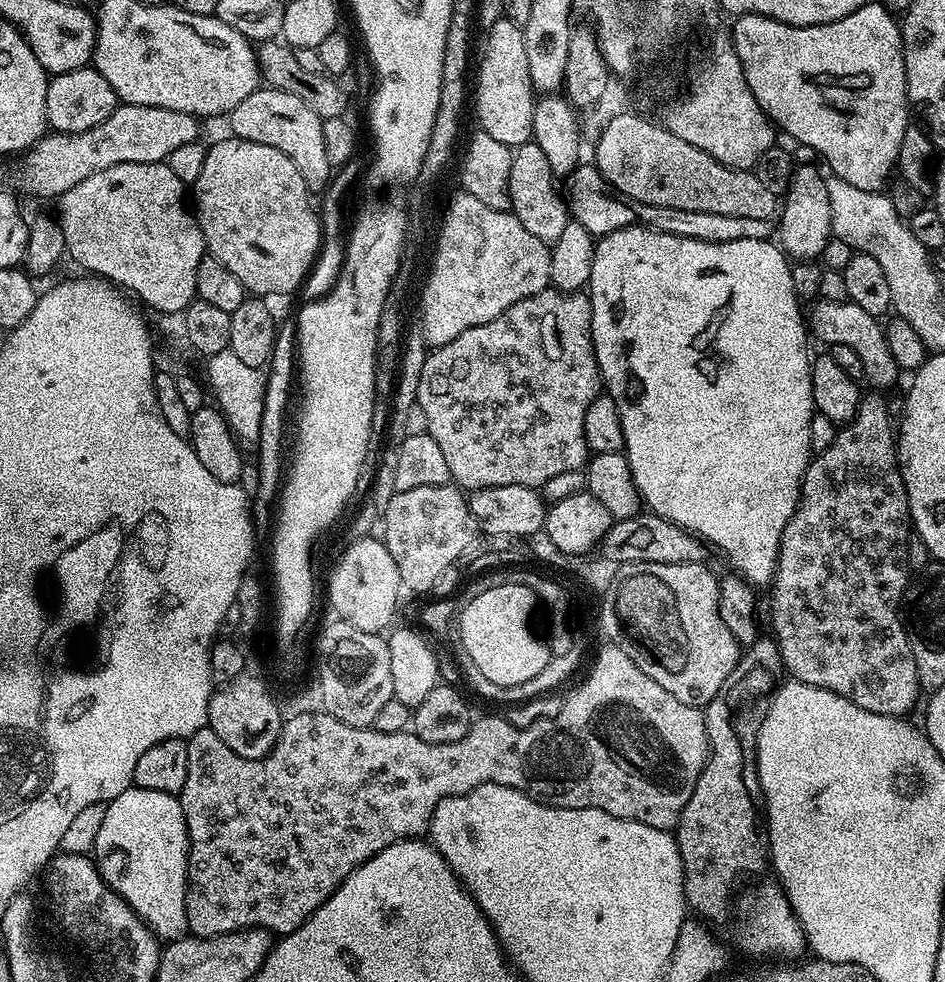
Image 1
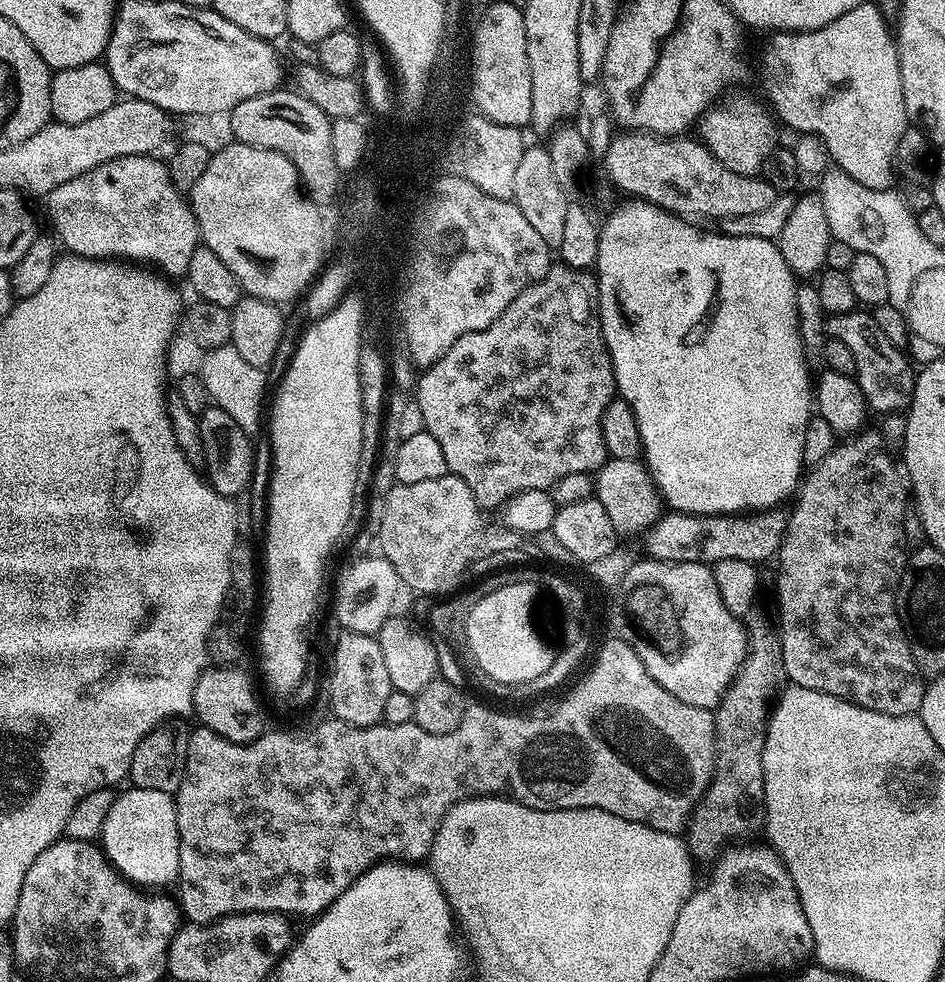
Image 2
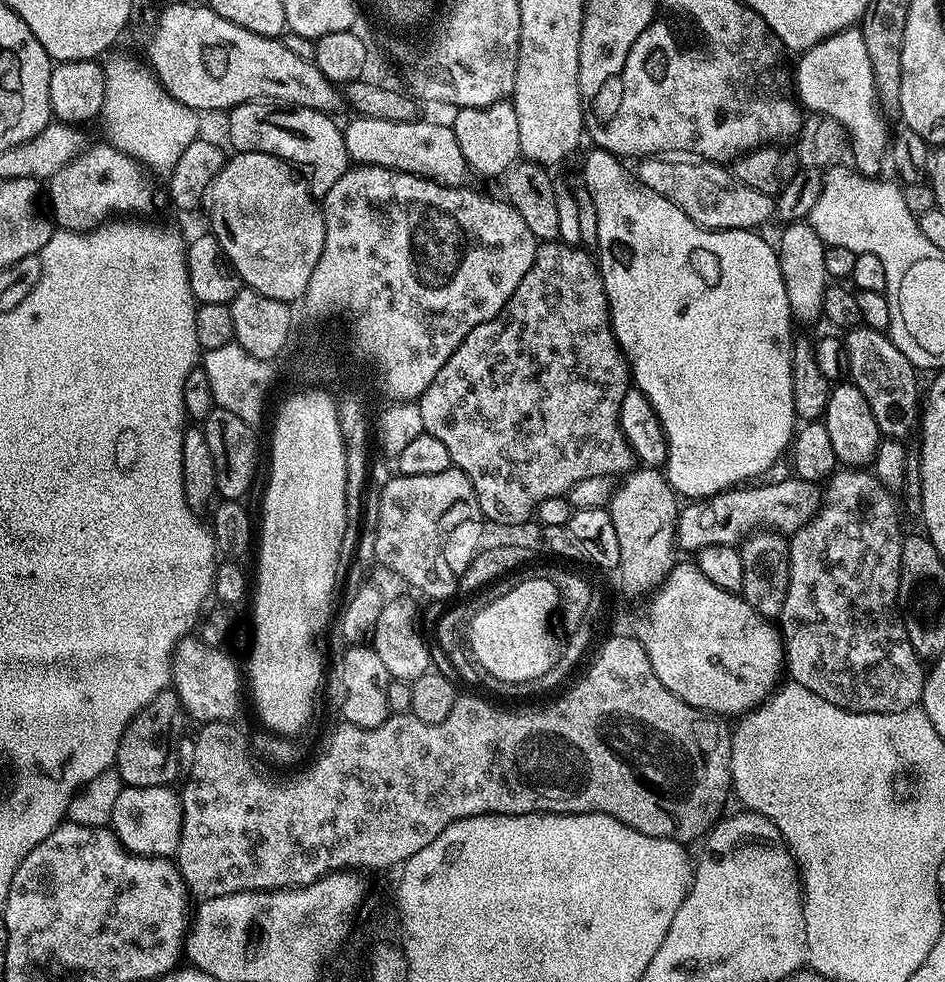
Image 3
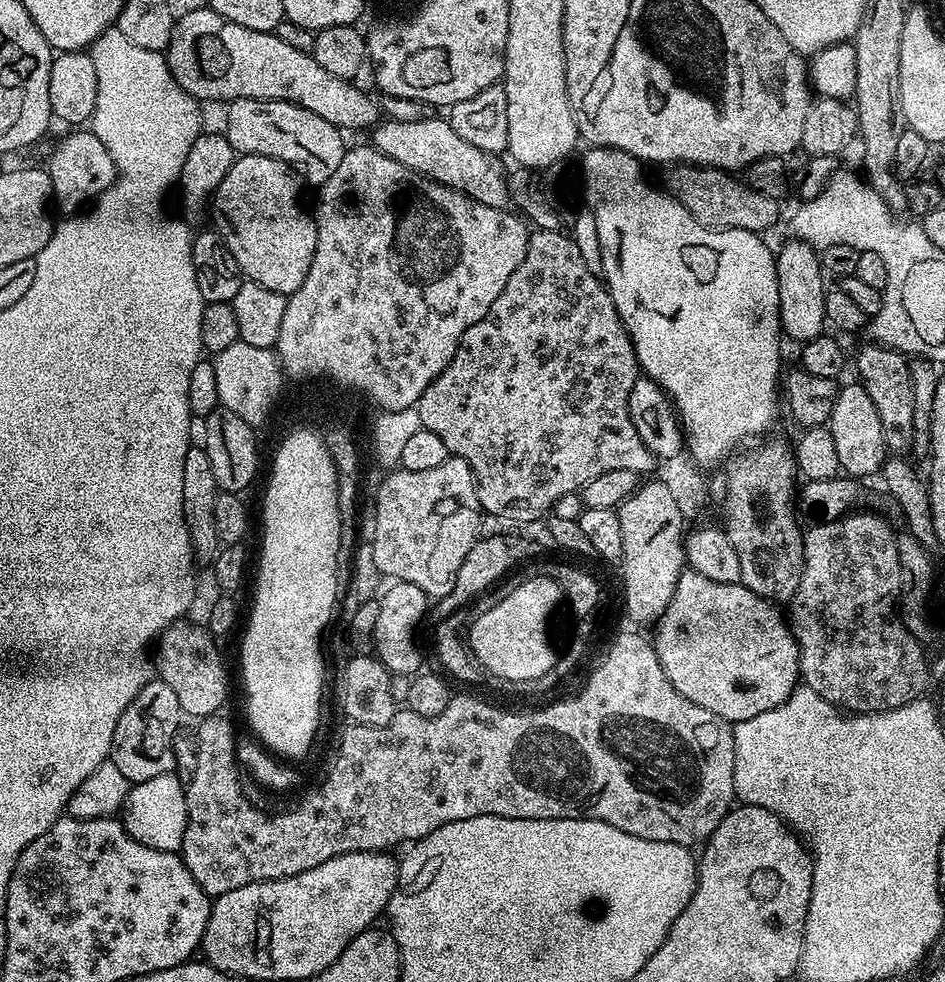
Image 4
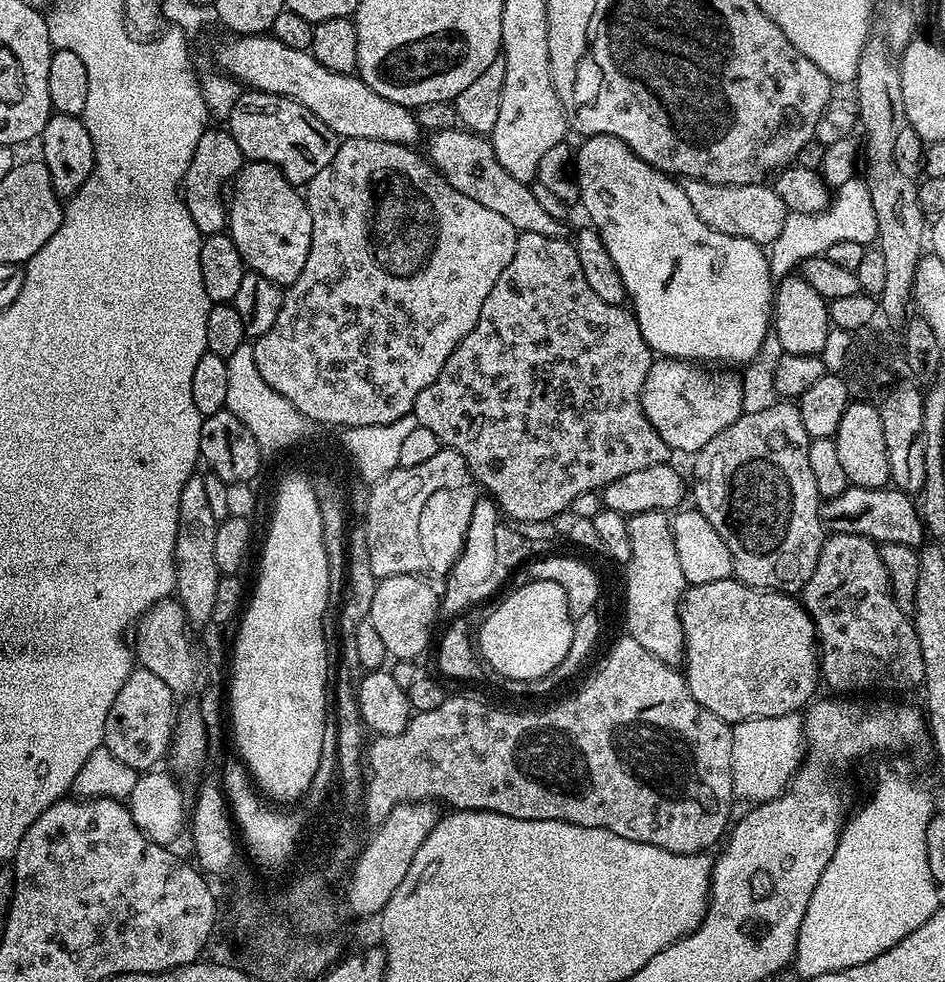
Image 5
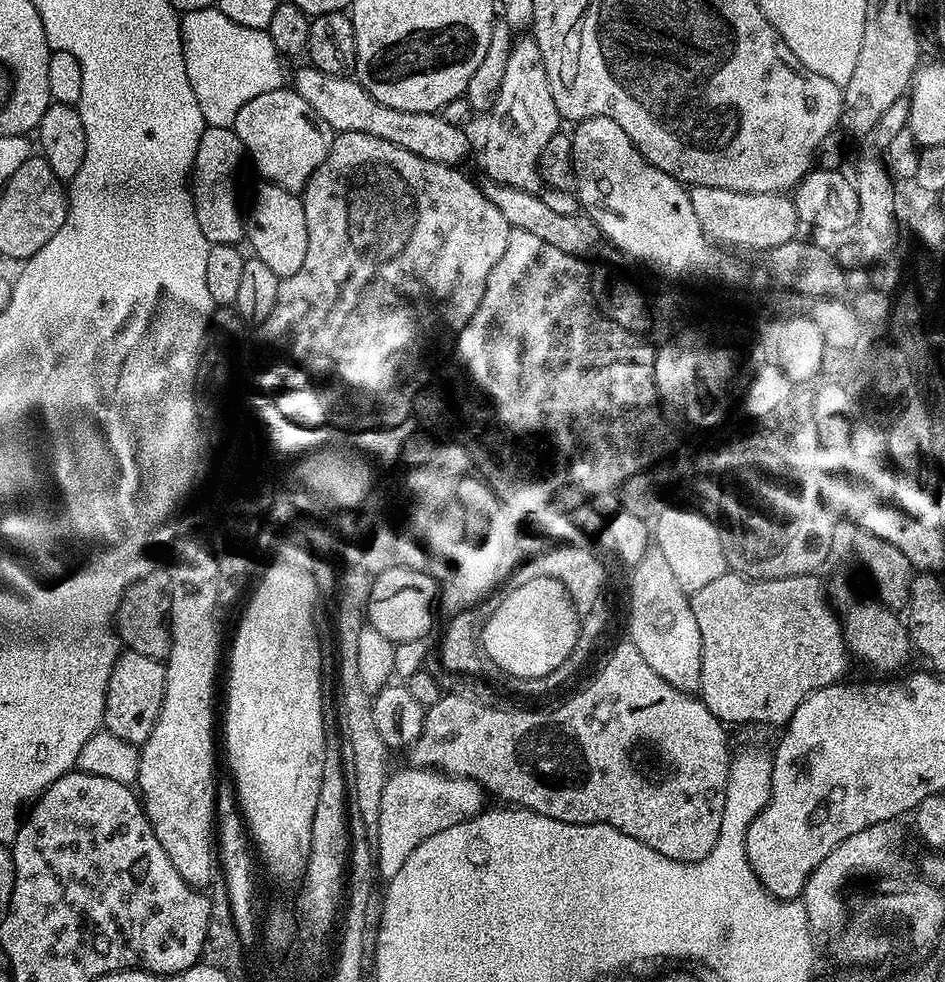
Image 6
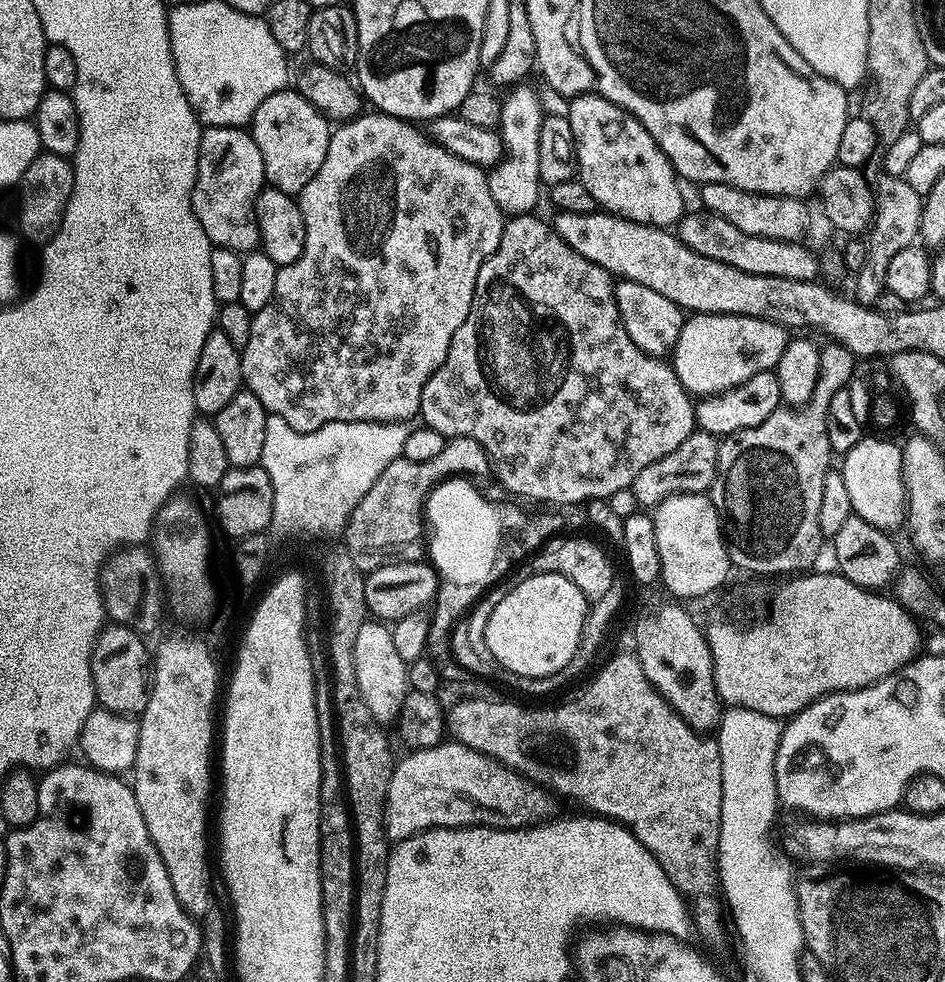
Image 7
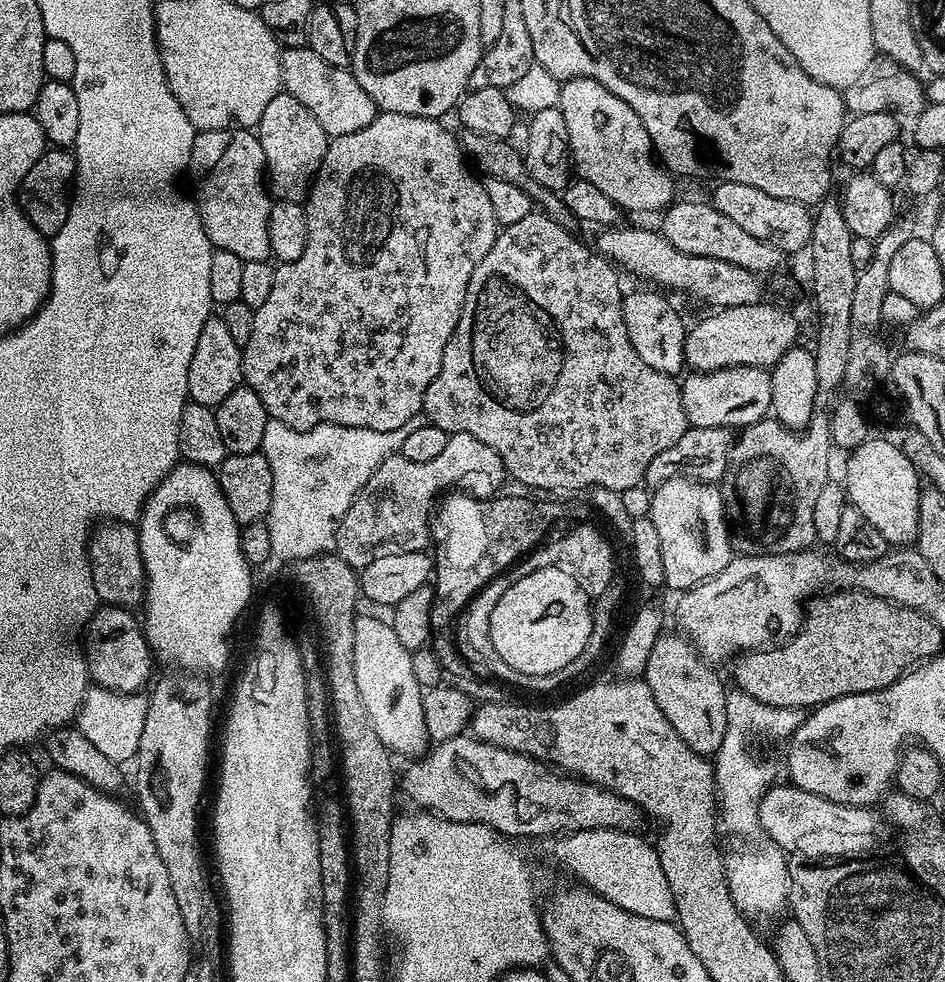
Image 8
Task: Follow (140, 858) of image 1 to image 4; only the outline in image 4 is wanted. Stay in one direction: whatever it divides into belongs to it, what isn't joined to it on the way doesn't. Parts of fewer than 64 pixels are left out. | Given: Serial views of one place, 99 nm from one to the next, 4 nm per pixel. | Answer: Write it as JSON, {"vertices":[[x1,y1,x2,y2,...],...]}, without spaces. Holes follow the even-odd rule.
{"vertices":[[172,772,158,774,158,778,146,778,146,782,131,785,122,809,122,823,130,838,154,850,179,853,186,834,185,787,185,781,179,780]]}

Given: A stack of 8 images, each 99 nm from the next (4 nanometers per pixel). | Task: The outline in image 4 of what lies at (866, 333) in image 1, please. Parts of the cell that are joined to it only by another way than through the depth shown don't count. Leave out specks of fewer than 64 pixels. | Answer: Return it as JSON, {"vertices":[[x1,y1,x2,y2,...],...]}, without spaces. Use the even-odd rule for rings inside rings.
{"vertices":[[875,342,868,345,856,356,856,372,878,409,882,421,882,434,887,451,904,454,909,451,913,441,913,387,911,386,909,361,894,348,886,348]]}

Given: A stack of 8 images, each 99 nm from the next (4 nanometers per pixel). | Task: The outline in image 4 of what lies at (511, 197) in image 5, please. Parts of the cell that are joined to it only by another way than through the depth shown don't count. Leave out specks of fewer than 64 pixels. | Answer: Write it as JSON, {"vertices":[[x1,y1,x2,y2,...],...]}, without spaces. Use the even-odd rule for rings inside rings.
{"vertices":[[433,118,422,122,398,122,385,119,371,129,371,147,377,148,386,158,402,162,420,176,426,176,436,184,458,190,482,206,507,209,510,204,506,167,501,157,494,152,478,150,470,146,466,138,458,138,454,126,444,118]]}

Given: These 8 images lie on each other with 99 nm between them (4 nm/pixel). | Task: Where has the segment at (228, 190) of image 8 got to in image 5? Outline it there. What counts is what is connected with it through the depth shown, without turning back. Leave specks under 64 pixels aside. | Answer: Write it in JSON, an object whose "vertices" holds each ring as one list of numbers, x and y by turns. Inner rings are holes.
{"vertices":[[223,127,205,128,202,138,198,138,198,146,194,146,194,158,190,158,190,166,184,175,182,199,186,210,190,210,190,218,194,218,194,226,204,236,212,236,216,232,224,232,226,228,226,204,220,201,220,191,224,183,231,181,236,173,244,167,246,158,242,150,238,150,238,142]]}

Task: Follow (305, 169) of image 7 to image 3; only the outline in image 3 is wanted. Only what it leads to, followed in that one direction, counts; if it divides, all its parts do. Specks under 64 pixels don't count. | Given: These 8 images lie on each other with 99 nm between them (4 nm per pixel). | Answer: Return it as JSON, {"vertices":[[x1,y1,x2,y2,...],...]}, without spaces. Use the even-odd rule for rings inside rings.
{"vertices":[[248,100,231,109,227,116,228,140,236,152,261,152,287,160,293,166,305,164,312,168,310,187,312,195,317,198,323,198,330,186,348,172,350,161,344,133,341,125,331,120,333,117,329,113,297,104,289,106,283,102]]}

